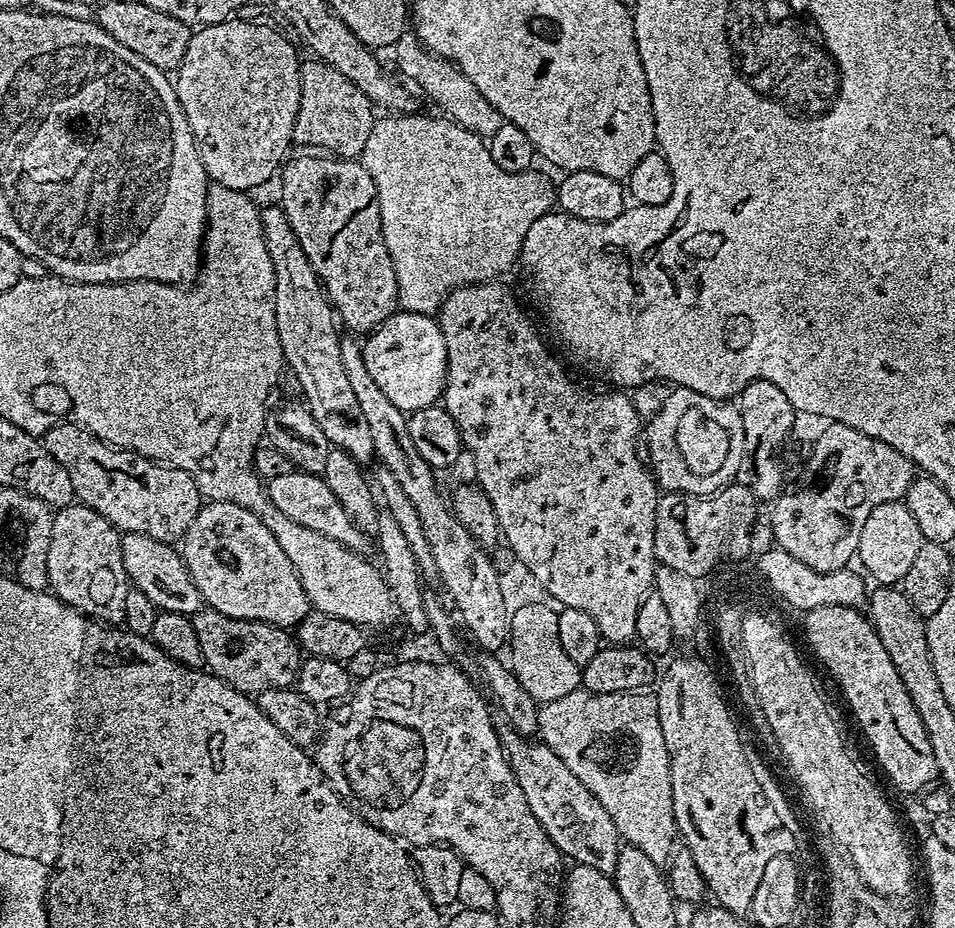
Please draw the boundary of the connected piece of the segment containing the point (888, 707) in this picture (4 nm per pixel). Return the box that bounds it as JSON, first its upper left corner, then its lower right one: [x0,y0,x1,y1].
[803,606,937,793]

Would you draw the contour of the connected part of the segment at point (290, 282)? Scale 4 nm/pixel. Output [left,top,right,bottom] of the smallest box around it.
[260,206,376,466]

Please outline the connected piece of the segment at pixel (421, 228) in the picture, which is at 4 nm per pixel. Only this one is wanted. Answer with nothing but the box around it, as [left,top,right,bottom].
[362,114,557,316]

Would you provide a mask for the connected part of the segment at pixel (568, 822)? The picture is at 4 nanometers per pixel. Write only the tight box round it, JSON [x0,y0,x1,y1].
[496,722,622,873]

